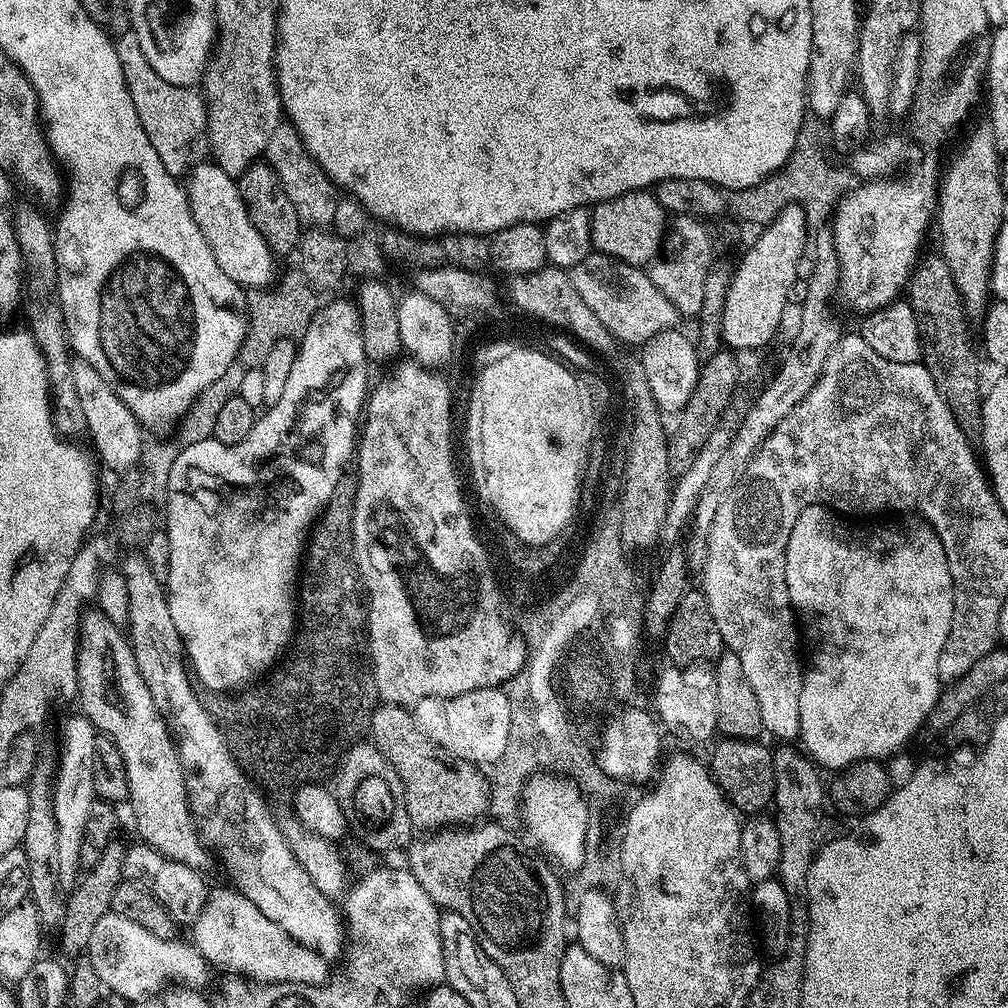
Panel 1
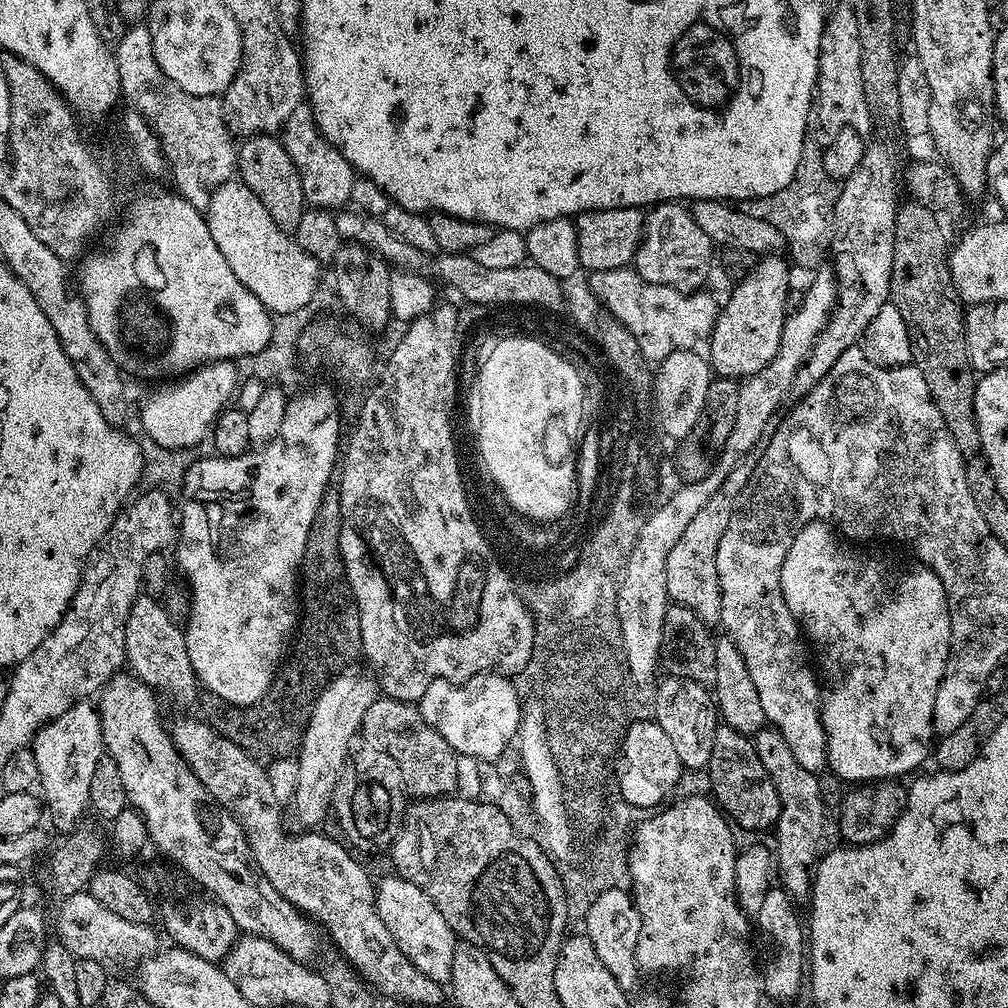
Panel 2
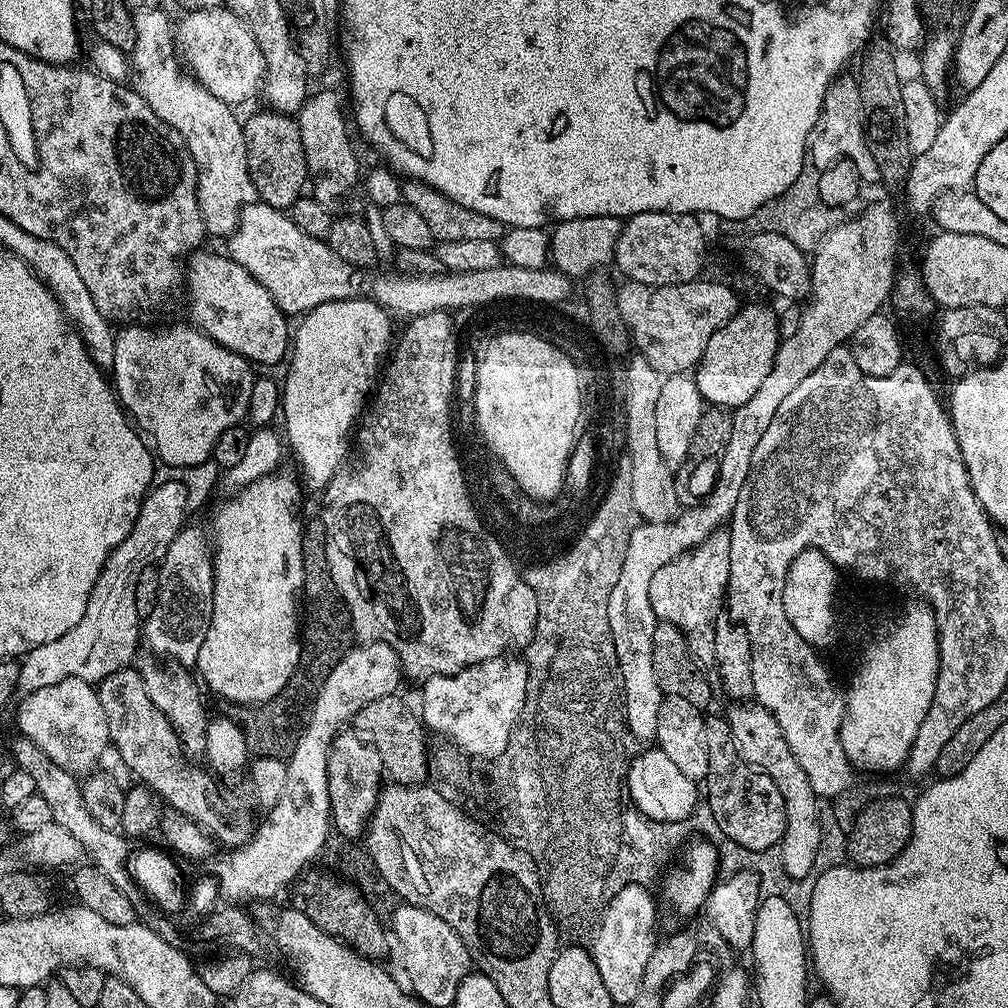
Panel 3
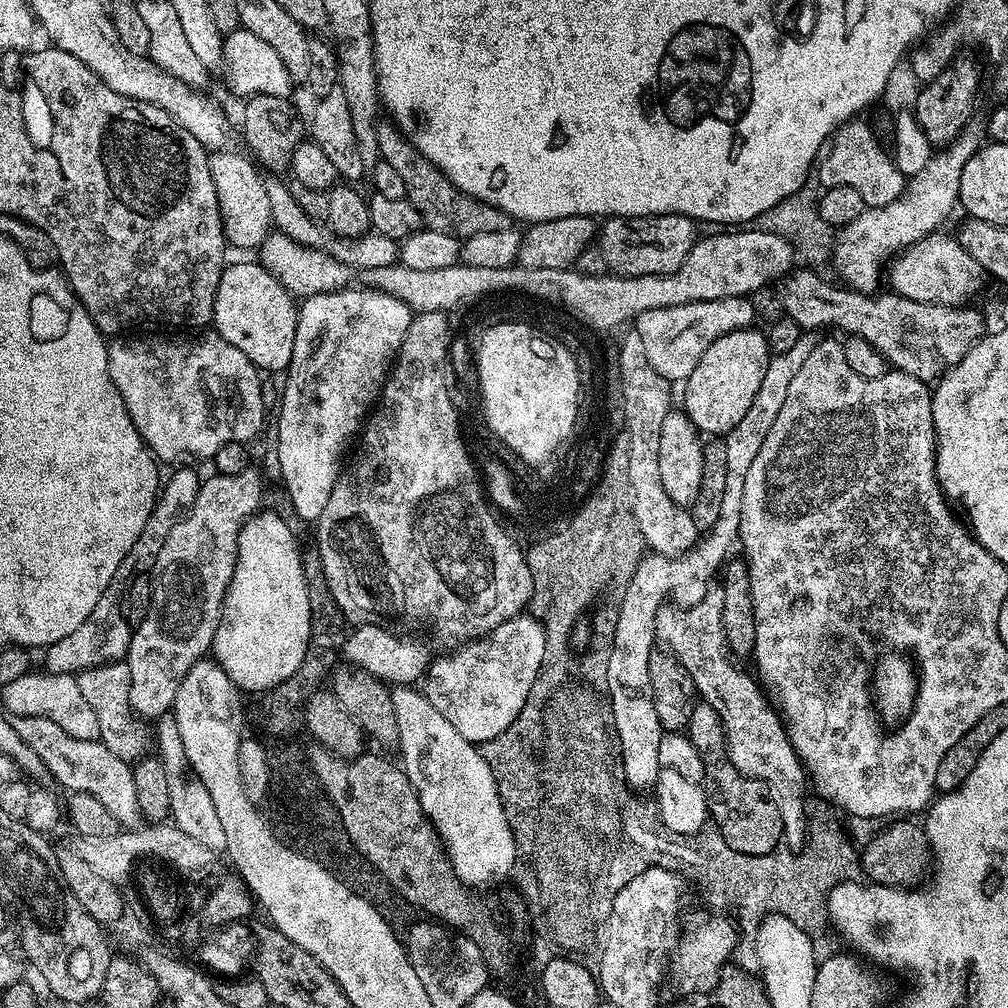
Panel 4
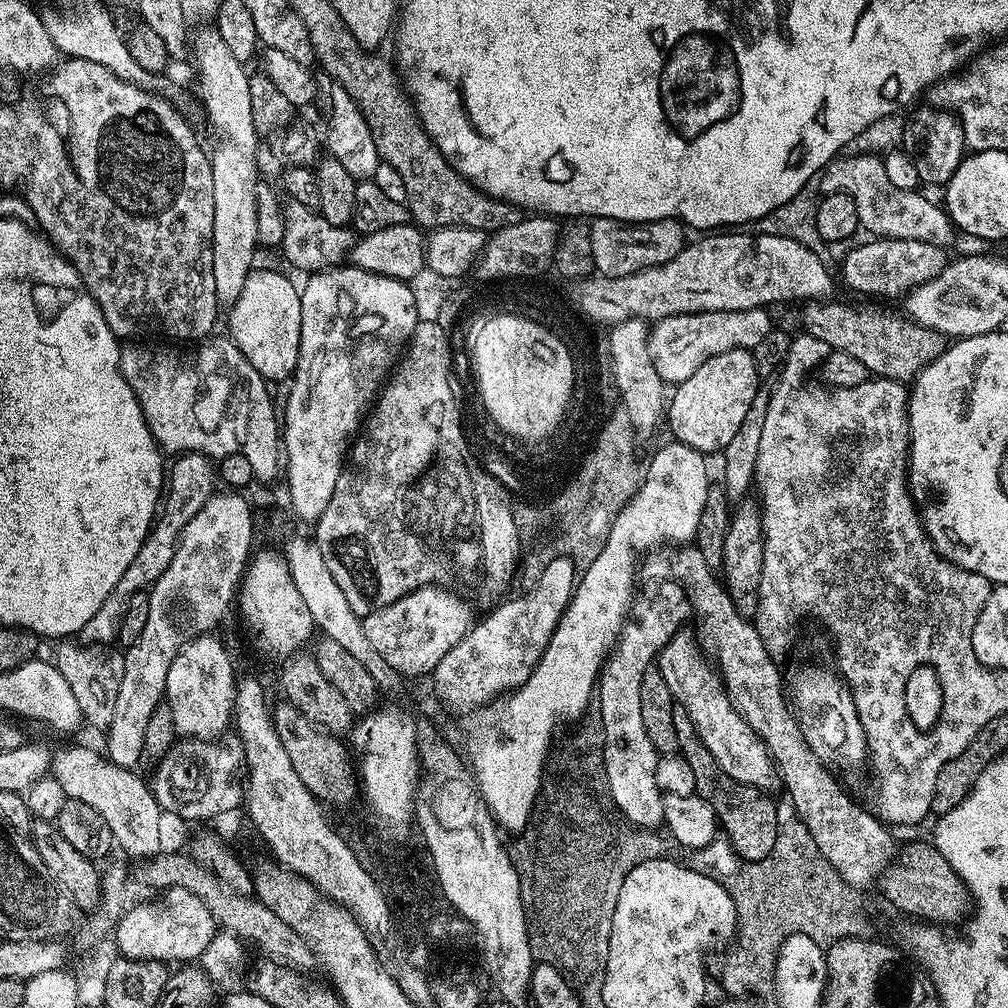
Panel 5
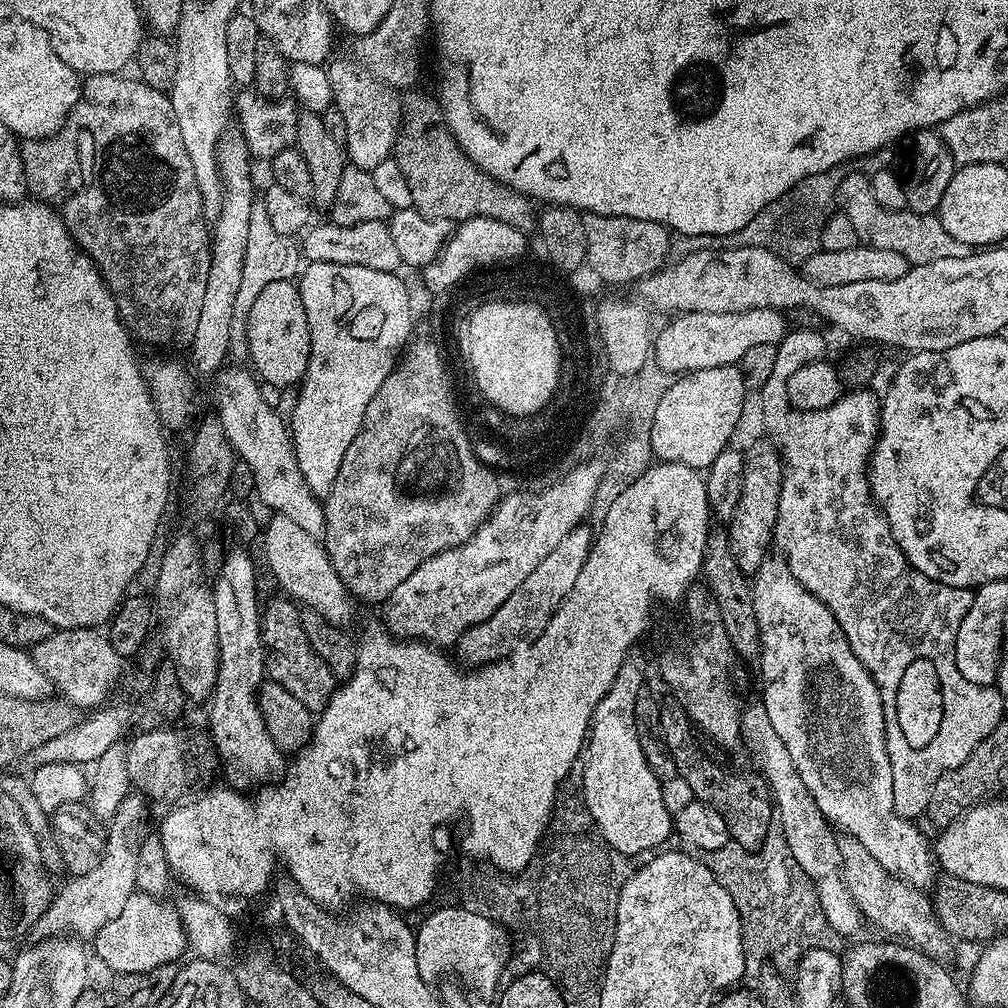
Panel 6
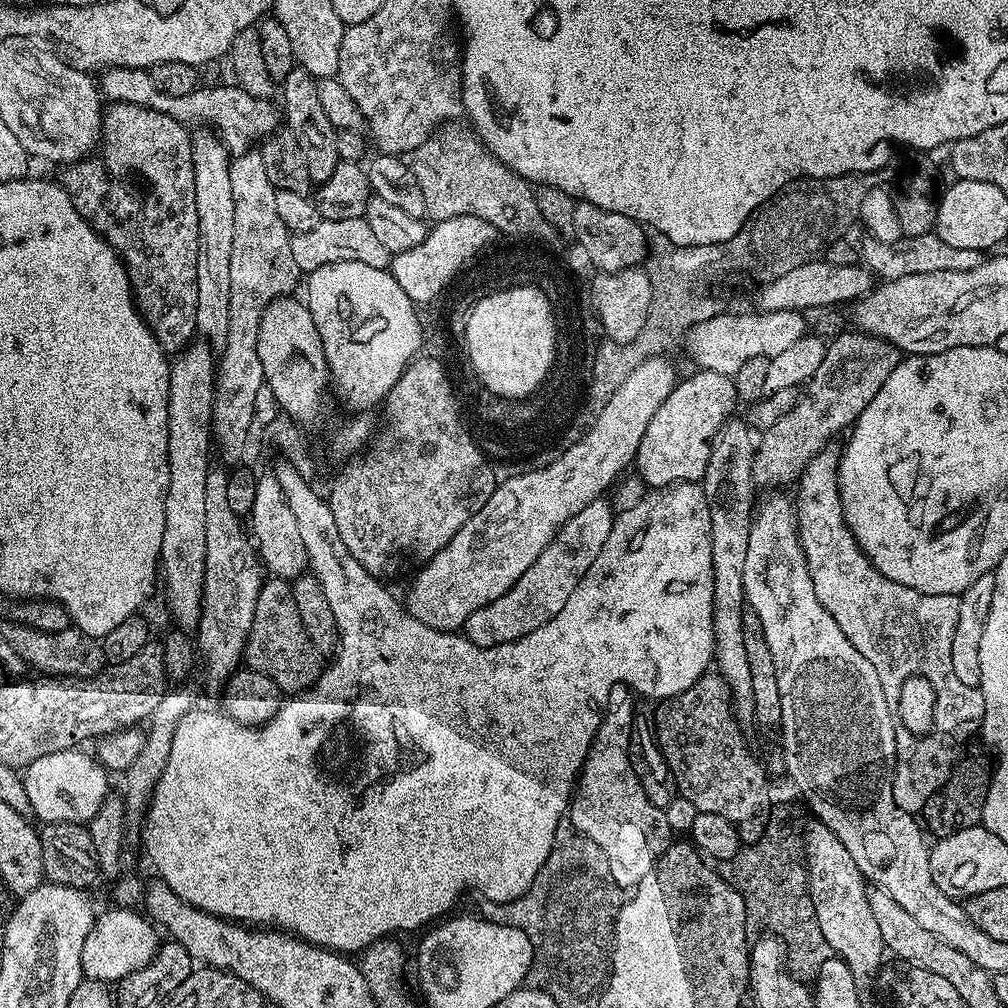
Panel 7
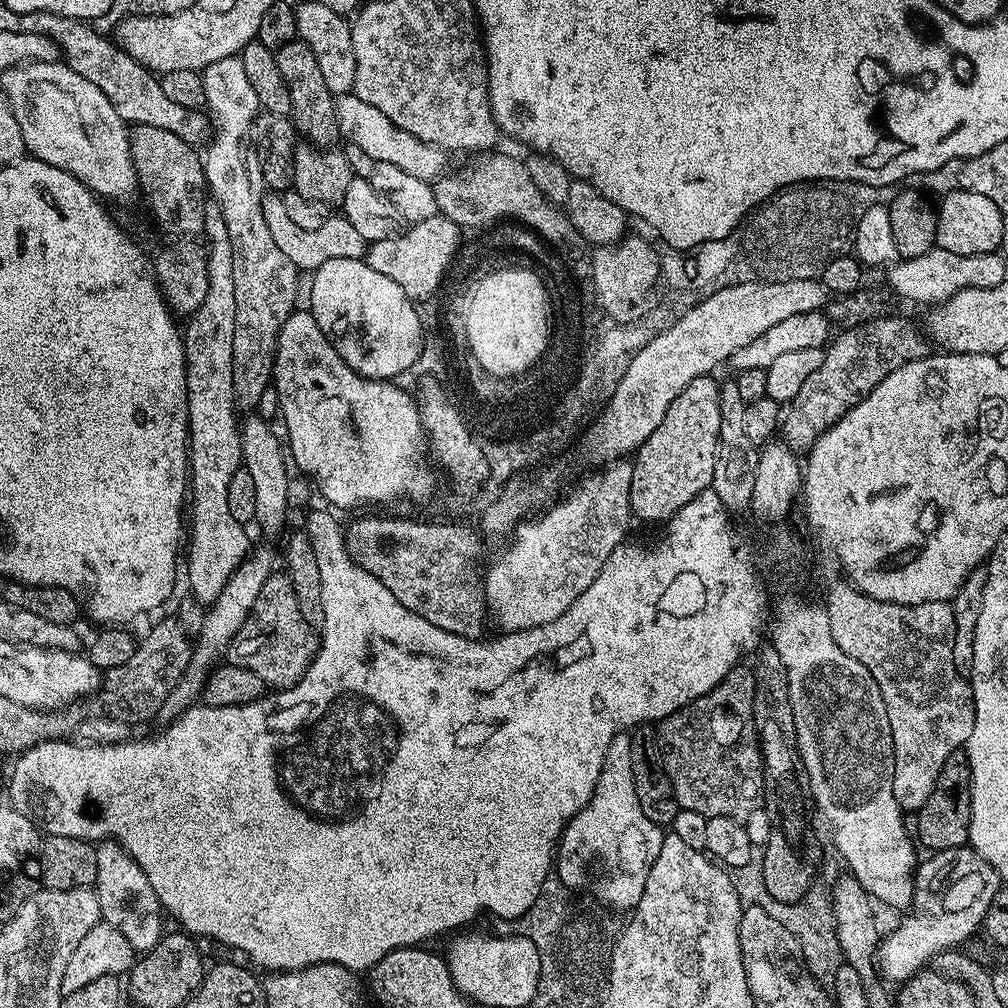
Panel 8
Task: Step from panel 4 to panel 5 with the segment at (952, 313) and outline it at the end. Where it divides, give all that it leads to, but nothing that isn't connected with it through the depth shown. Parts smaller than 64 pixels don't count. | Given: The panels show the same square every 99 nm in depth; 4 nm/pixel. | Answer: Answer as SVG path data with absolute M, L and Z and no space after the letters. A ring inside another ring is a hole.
M836 298L810 300L803 305L803 331L814 338L822 338L829 349L851 354L873 377L911 382L946 347L946 337L940 332L914 323L903 314L891 316L888 312L863 312L848 304L839 304Z

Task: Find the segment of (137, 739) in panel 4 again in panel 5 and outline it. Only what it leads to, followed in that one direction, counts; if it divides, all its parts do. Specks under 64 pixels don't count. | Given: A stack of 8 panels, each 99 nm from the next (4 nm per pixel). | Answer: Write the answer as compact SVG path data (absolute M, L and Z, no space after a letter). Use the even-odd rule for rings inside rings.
M72 638L57 644L60 645L56 648L54 663L62 678L66 678L66 683L70 685L78 701L78 710L82 710L89 725L92 723L100 730L107 729L110 718L114 718L114 701L118 698L118 686L124 669L124 652L116 646L86 644Z

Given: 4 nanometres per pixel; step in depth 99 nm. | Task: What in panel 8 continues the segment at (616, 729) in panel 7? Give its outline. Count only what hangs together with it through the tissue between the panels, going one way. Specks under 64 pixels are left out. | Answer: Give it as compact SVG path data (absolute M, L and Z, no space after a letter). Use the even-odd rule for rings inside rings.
M627 731L616 733L606 750L606 758L602 762L602 770L594 786L594 794L588 799L586 806L568 821L568 825L560 833L560 842L554 853L554 872L560 875L565 889L581 888L584 892L593 892L606 907L625 910L635 908L642 898L650 866L654 866L654 858L658 858L666 835L661 825L650 822L638 802L638 794L634 794L634 770L630 766L631 745L632 737Z

